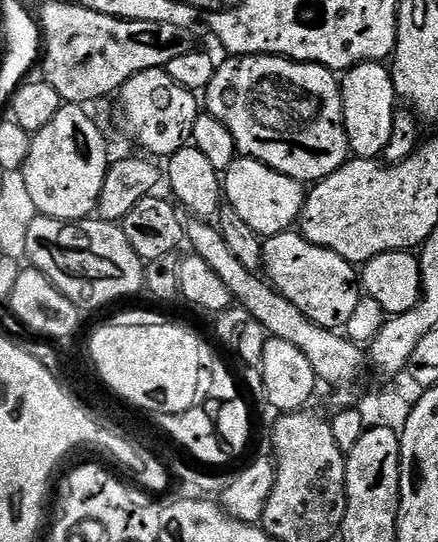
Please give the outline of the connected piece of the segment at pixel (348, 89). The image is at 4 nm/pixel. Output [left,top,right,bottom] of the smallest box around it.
[339,62,399,159]

